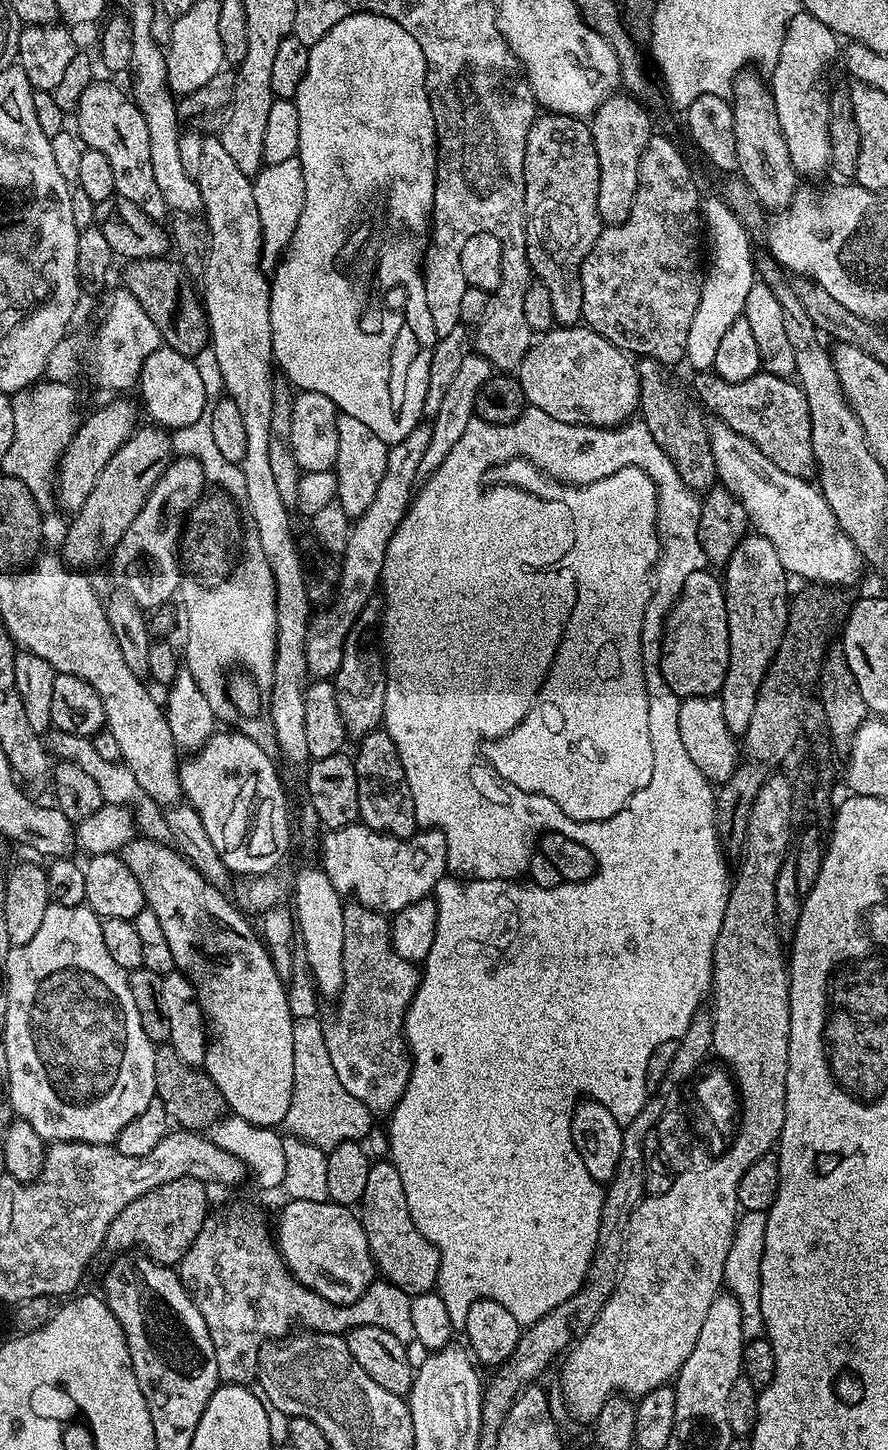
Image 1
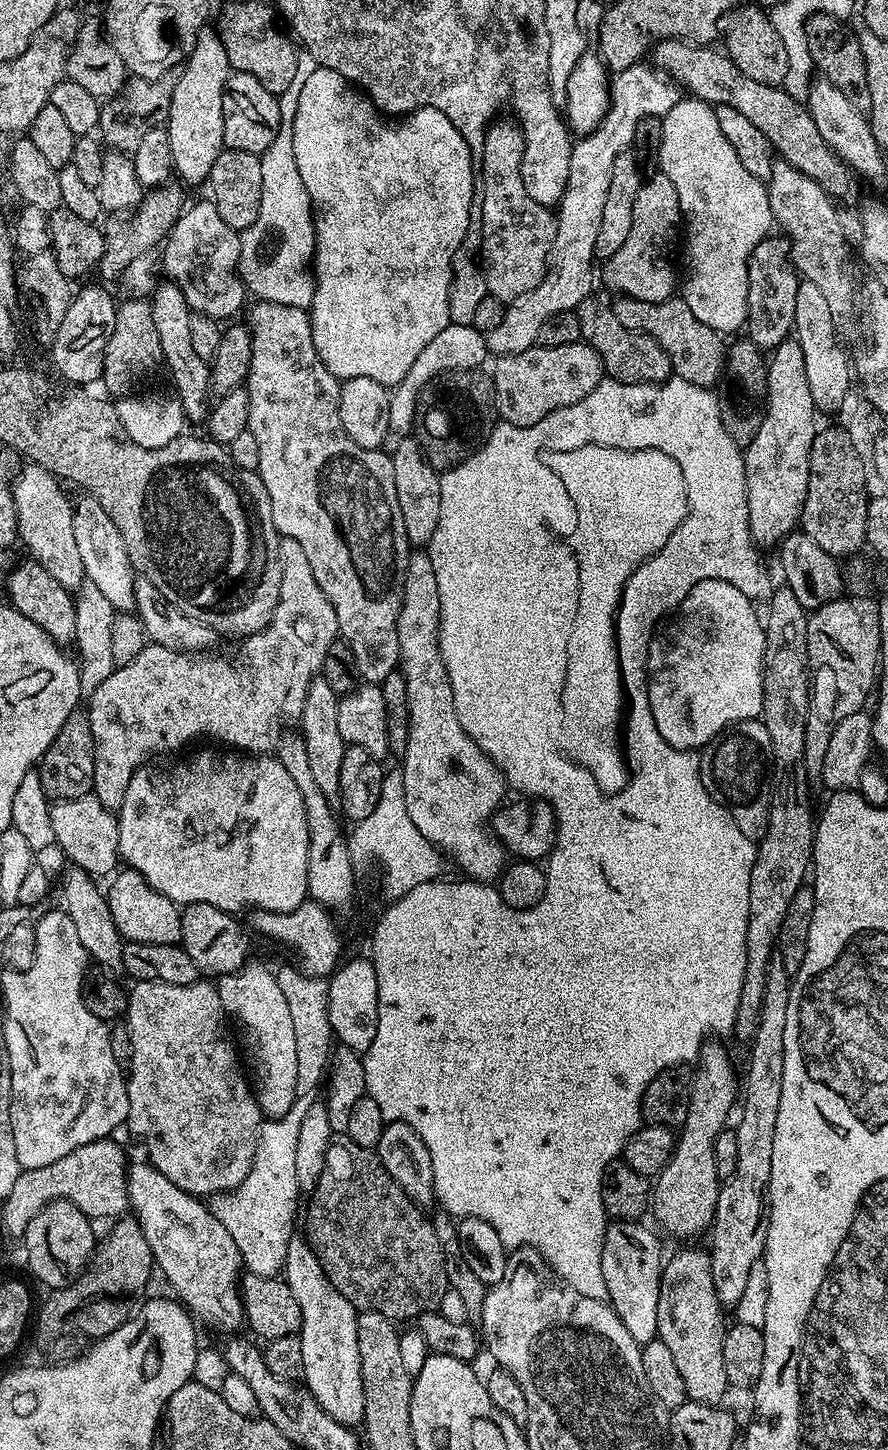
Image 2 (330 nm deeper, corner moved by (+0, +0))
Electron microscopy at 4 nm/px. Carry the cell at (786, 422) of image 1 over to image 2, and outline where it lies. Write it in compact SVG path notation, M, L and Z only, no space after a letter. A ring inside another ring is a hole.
M620 296L611 301L610 307L614 318L626 326L626 330L644 332L666 350L672 363L675 375L686 382L694 382L703 388L715 385L715 380L722 376L726 368L726 344L721 333L715 332L706 322L698 322L694 314L690 314L690 306L686 306L683 298L673 298L662 302L642 302L638 298Z

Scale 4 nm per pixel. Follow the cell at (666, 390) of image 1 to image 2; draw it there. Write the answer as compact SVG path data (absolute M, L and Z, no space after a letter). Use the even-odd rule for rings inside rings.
M596 299L585 300L574 311L581 327L580 340L599 354L605 373L611 379L621 380L624 384L663 382L669 379L673 370L666 350L662 350L662 346L658 346L658 342L644 332L626 330L626 326L622 326L622 322L614 318L611 307Z

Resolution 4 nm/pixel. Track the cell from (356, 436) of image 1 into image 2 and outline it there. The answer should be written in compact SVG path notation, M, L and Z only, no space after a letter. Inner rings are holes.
M416 550L408 557L408 573L404 583L404 605L398 616L398 646L400 647L399 671L404 673L406 698L408 699L408 741L402 754L404 760L404 800L406 813L418 828L422 838L450 861L461 868L470 880L499 881L505 867L506 849L496 839L489 827L492 816L501 807L506 781L500 767L494 763L462 730L458 722L458 710L454 706L454 690L446 672L446 662L440 653L440 595L438 578L434 578L434 566L427 551Z

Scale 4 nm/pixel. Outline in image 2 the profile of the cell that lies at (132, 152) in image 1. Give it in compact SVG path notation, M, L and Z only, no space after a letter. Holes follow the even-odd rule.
M163 282L155 285L150 296L152 313L154 314L154 326L158 329L158 342L162 346L164 355L163 367L168 368L172 375L174 395L180 401L184 411L184 419L189 425L203 425L210 413L210 393L212 391L212 369L209 361L198 356L193 347L193 335L190 332L190 322L194 315L176 284Z

